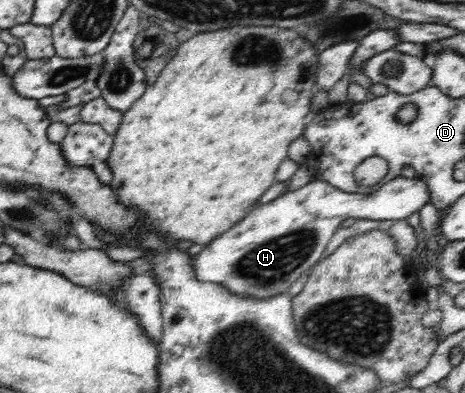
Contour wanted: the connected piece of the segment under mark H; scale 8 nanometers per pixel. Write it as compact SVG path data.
M396 176L370 194L347 193L329 185L327 181L316 179L296 191L288 191L281 197L259 203L247 216L221 236L209 241L191 257L191 270L196 281L215 283L228 290L231 295L249 297L256 301L266 301L268 297L286 293L288 287L299 275L308 272L318 263L326 243L340 222L348 217L354 219L405 219L418 211L425 201L429 200L428 187L420 177L408 178Z

